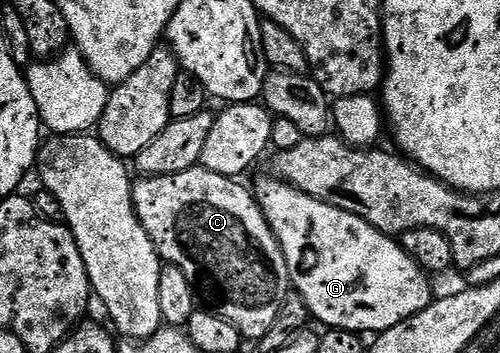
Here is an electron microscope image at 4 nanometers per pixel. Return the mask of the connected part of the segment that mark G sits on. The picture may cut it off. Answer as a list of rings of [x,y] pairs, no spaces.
[[[282,182],[274,183],[254,185],[253,195],[285,254],[294,291],[307,303],[308,313],[327,324],[323,326],[340,332],[378,334],[405,323],[410,316],[431,305],[433,293],[427,281],[430,280],[428,273],[405,254],[396,237],[369,226],[357,214],[322,204],[317,198]]]

